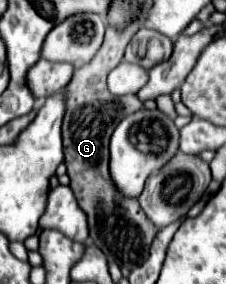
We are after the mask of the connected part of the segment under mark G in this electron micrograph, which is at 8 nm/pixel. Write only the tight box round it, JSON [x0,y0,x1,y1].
[62,16,156,268]

